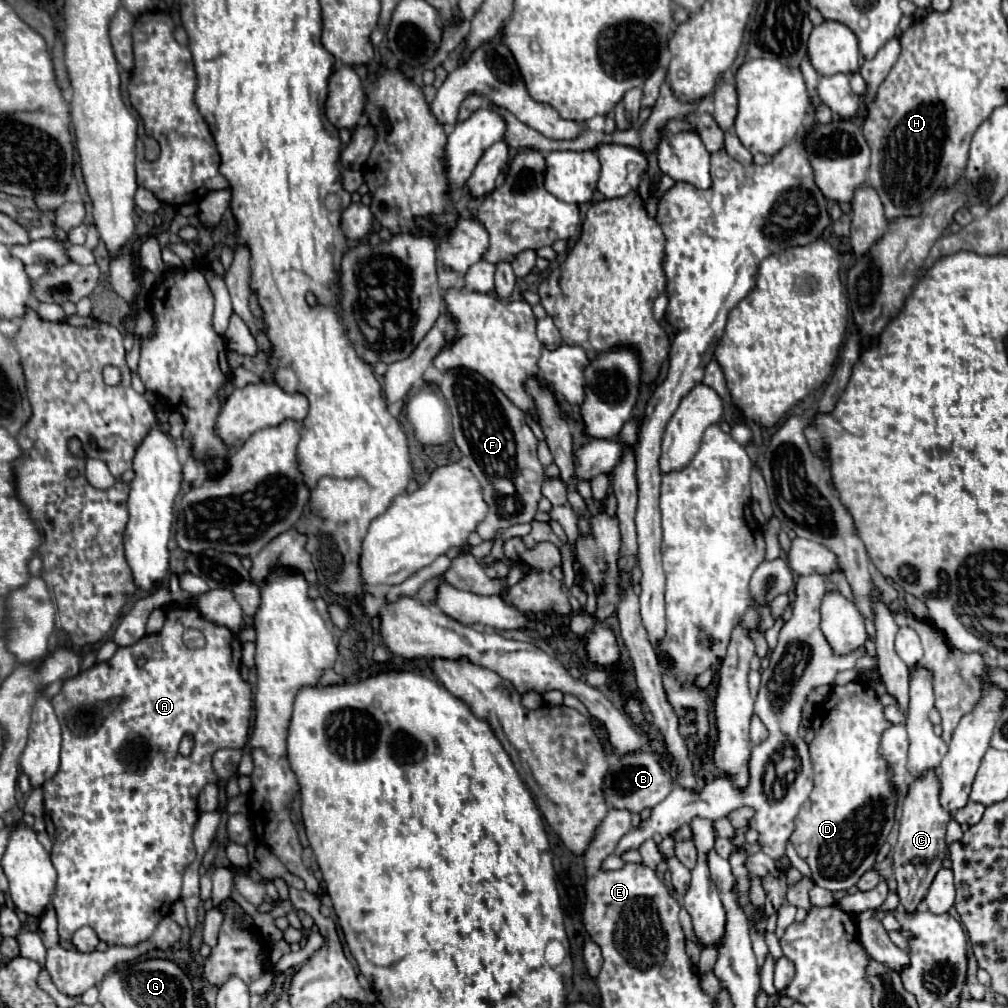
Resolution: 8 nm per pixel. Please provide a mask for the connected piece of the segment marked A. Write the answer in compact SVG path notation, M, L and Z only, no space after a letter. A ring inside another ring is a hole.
M170 602L164 608L166 614L166 624L162 628L160 634L154 636L144 636L142 640L138 640L132 646L126 648L118 648L116 654L104 662L104 664L94 664L92 668L88 668L86 672L80 672L78 676L74 676L72 680L68 680L64 684L64 688L60 690L60 694L56 694L52 698L56 716L62 724L62 746L60 754L60 765L57 774L43 785L44 792L44 808L46 808L46 820L50 826L48 828L48 836L52 840L52 864L58 872L58 880L56 880L56 892L52 898L52 904L56 908L56 916L58 916L58 934L62 940L70 940L72 934L82 928L82 926L90 926L100 940L106 940L108 944L138 944L140 940L150 938L150 934L154 932L156 924L170 914L170 908L176 900L180 900L180 888L182 888L182 874L184 868L188 864L194 862L196 858L196 850L192 844L192 830L194 824L198 820L198 808L196 808L196 798L200 788L204 788L210 780L218 782L218 776L212 768L212 756L216 750L220 748L244 748L244 744L248 742L248 728L250 728L250 708L252 708L252 694L250 694L250 686L242 680L240 676L240 656L242 656L242 644L240 640L222 626L216 626L208 620L204 620L196 608L186 606L186 604L176 604ZM188 628L198 628L204 632L206 638L206 646L200 650L190 650L184 642L182 642L182 634ZM138 656L146 656L146 664L144 668L136 666L136 658ZM190 734L194 738L194 748L190 756L180 756L178 754L178 744L182 740L182 736Z

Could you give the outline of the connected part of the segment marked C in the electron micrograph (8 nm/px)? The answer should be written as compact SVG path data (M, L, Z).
M934 772L924 774L922 778L912 782L912 788L902 798L902 818L898 828L898 842L892 848L894 862L894 878L898 882L898 898L906 912L916 912L918 904L926 898L930 884L934 882L938 870L942 868L942 856L946 850L946 824L950 822L950 814L938 802L940 782Z

